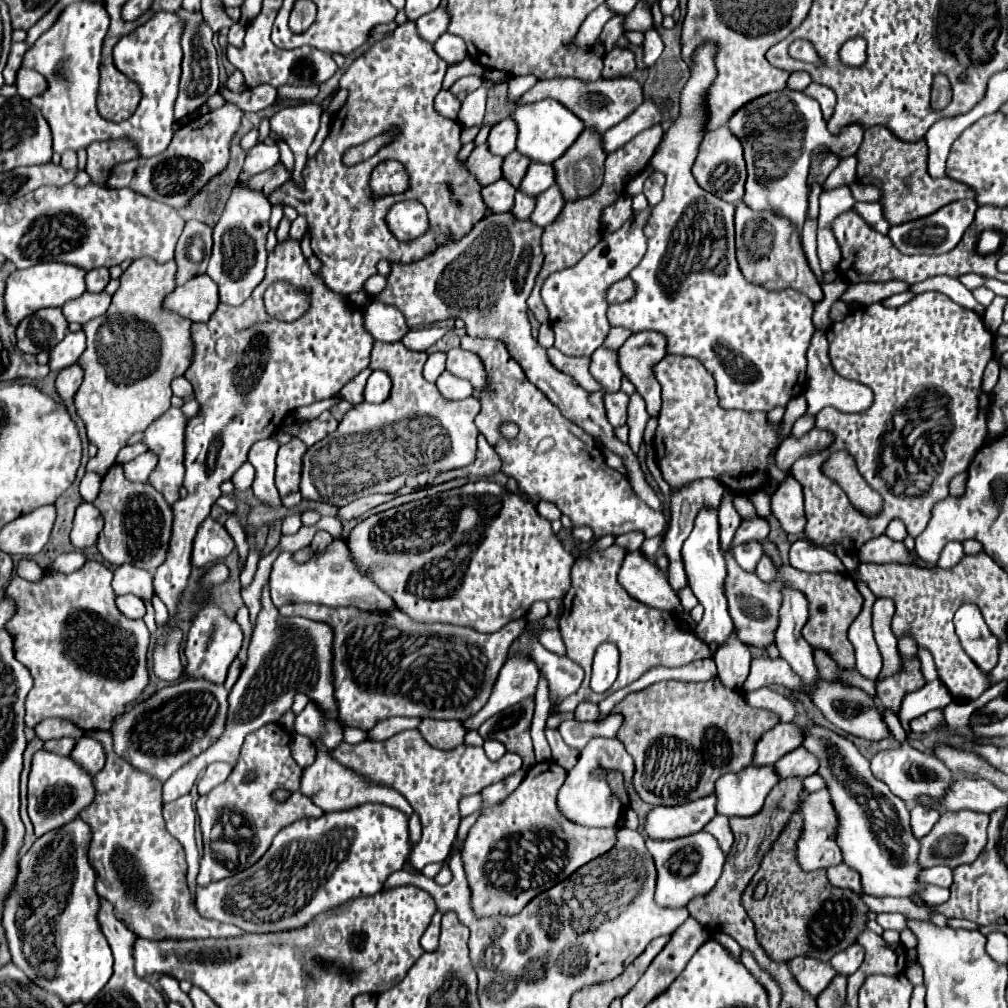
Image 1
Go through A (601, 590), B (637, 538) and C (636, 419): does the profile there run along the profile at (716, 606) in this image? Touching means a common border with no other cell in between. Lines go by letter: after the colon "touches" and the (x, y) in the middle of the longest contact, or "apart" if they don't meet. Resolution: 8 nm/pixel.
A: touches (699, 637)
B: apart
C: apart

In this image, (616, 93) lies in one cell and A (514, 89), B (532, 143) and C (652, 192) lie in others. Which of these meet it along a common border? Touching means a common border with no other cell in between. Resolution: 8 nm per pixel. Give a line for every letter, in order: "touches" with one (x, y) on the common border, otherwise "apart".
A: touches (527, 90)
B: touches (559, 103)
C: apart

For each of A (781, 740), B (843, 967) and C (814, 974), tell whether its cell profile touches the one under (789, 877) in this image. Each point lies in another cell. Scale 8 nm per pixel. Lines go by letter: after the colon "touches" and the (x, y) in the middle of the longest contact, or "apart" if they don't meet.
A: apart
B: touches (843, 949)
C: touches (809, 957)

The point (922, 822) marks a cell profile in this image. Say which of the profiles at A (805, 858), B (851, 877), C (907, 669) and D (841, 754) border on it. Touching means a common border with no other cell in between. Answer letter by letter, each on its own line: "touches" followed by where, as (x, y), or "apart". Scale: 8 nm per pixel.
A: apart
B: apart
C: apart
D: touches (910, 825)

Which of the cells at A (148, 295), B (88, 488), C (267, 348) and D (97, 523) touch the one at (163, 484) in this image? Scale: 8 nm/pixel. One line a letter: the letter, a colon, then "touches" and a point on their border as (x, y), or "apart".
A: touches (156, 419)
B: apart
C: touches (184, 451)
D: apart

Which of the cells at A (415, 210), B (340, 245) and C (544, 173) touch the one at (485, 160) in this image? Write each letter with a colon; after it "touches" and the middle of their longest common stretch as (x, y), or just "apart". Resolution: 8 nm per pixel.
A: apart
B: touches (473, 173)
C: apart

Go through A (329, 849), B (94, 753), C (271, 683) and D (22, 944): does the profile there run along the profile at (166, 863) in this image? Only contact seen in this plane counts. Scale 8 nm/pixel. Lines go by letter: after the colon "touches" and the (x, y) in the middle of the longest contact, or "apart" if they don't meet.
A: touches (214, 919)
B: touches (103, 749)
C: touches (162, 792)
D: touches (88, 856)

